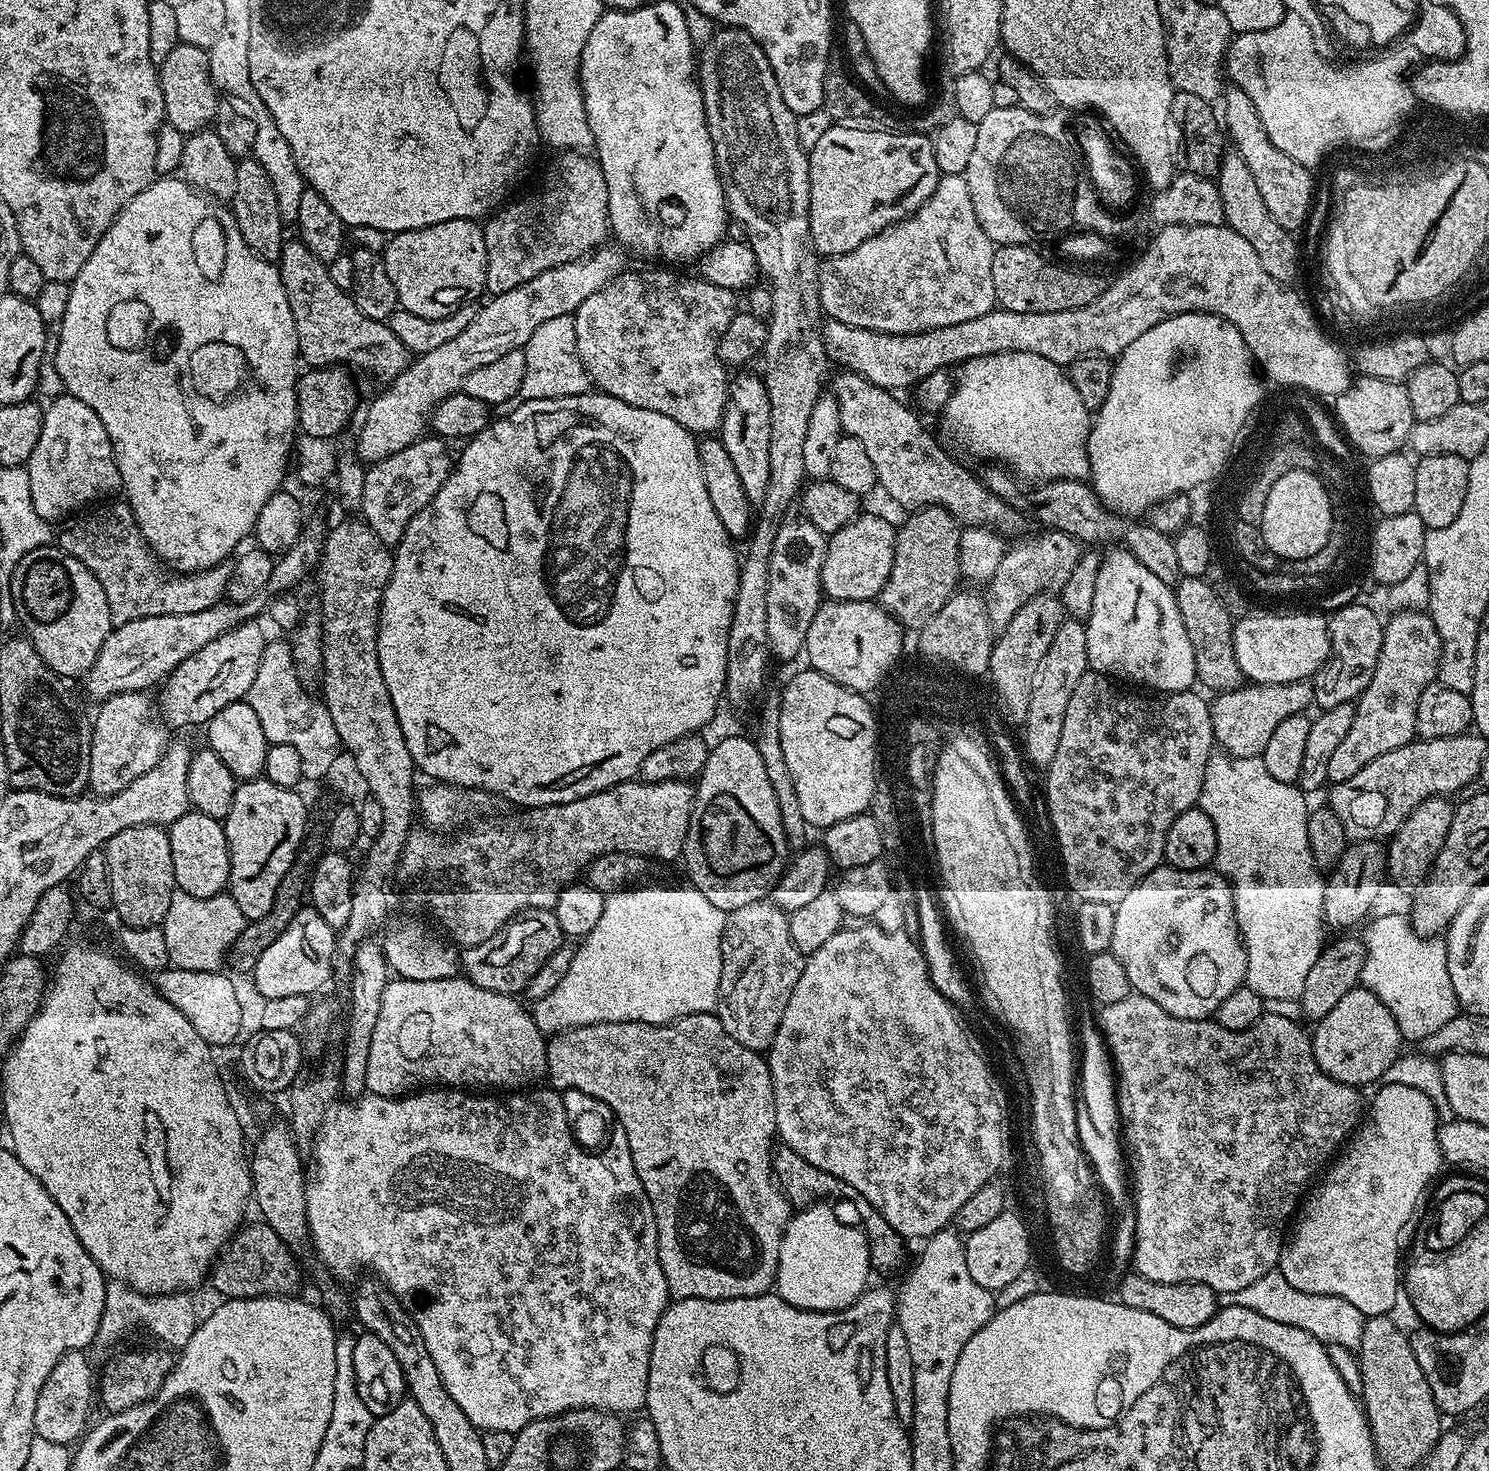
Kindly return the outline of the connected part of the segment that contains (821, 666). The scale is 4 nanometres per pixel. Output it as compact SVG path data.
M829 600L821 603L818 614L814 614L814 622L810 622L810 630L806 630L806 642L803 655L808 656L811 671L826 674L834 682L846 686L851 692L868 694L868 691L891 670L904 648L905 629L900 621L895 620L886 607L876 600Z

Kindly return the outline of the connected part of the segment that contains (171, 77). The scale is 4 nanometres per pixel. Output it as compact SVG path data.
M178 43L158 66L158 83L164 99L164 119L174 130L191 134L203 132L215 121L218 89L210 78L209 49Z

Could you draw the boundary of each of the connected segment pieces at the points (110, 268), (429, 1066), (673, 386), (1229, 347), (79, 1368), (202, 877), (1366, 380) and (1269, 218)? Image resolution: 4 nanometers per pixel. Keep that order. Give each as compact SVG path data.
M157 178L153 180L149 188L142 190L142 194L135 196L134 199L116 215L116 221L106 230L106 234L98 242L94 254L90 254L90 258L86 258L86 266L82 266L80 273L71 280L70 302L66 305L66 314L58 326L58 332L60 332L60 336L57 335L55 337L56 365L58 366L58 374L64 383L64 391L67 395L78 398L84 402L94 414L98 414L98 418L102 420L102 426L106 426L106 434L112 443L112 453L114 454L116 465L118 466L120 488L122 489L122 493L124 492L123 499L132 508L136 525L140 527L140 533L142 534L144 543L147 544L149 549L151 549L151 551L173 572L179 572L181 574L205 572L208 568L223 565L225 563L223 560L226 559L228 555L231 557L233 553L241 547L239 544L242 543L247 536L249 539L250 533L255 529L256 519L258 518L259 512L262 510L262 506L266 506L266 502L275 492L281 491L283 484L280 483L283 482L284 475L286 475L287 472L289 475L290 461L294 456L294 441L298 436L298 425L296 422L296 382L298 373L302 368L302 361L299 354L298 333L295 329L294 317L290 312L286 290L283 289L282 278L280 277L280 271L277 265L273 263L273 261L258 258L258 254L254 254L254 250L250 250L250 246L246 246L246 242L242 238L242 234L236 225L236 219L232 217L231 211L229 211L223 203L213 202L209 200L208 197L201 196L199 192L195 192L188 184L184 183L183 179Z
M399 978L389 979L386 994L382 994L382 1011L378 1013L378 1026L374 1026L374 1038L370 1042L370 1062L366 1062L367 1091L373 1096L399 1098L417 1090L431 1089L433 1086L447 1086L452 1090L524 1090L537 1082L543 1081L548 1071L546 1036L536 1025L536 1019L532 1017L531 1011L525 1008L524 1012L523 1006L525 1007L519 999L513 998L511 995L482 990L466 978L435 980L434 982L418 982L417 980L401 980Z
M624 270L586 298L572 316L576 353L582 358L589 381L604 395L642 410L666 414L666 418L674 418L674 422L694 434L712 434L723 421L730 383L729 369L716 355L716 344L738 311L738 296L735 291L712 285L695 275L679 276L676 270L668 271L672 272Z
M1187 312L1177 316L1167 316L1158 326L1150 326L1146 334L1141 334L1126 346L1126 350L1115 357L1110 378L1110 390L1106 394L1106 402L1095 413L1090 424L1088 434L1088 466L1090 469L1090 483L1101 504L1109 512L1116 513L1121 518L1140 518L1153 508L1158 502L1191 493L1192 489L1200 482L1209 481L1209 476L1221 468L1225 452L1228 452L1230 439L1236 437L1236 428L1240 428L1248 412L1248 402L1254 398L1254 386L1251 381L1257 369L1251 354L1248 353L1246 342L1242 334L1228 320L1214 315L1213 312Z
M83 1351L62 1354L62 1358L58 1358L58 1366L50 1370L50 1378L46 1378L42 1394L38 1394L34 1430L38 1436L46 1438L46 1442L75 1445L89 1427L88 1411L92 1408L92 1398L94 1402L94 1376L92 1380L92 1364L84 1355Z
M189 810L173 822L167 834L170 838L170 858L174 858L177 889L201 902L219 897L216 895L227 889L230 874L230 854L223 823L201 812Z
M1361 375L1353 379L1341 396L1335 397L1334 404L1334 416L1343 435L1361 457L1385 456L1401 451L1408 444L1414 417L1410 410L1410 394L1403 383Z
M1225 151L1220 168L1214 177L1216 189L1222 198L1224 223L1233 228L1250 246L1254 246L1254 254L1258 254L1258 262L1279 284L1291 285L1296 276L1296 267L1300 264L1300 252L1296 249L1296 236L1287 232L1278 222L1274 222L1274 214L1270 214L1262 194L1258 190L1258 182L1254 182L1254 174L1250 174L1250 166L1242 162L1236 151Z

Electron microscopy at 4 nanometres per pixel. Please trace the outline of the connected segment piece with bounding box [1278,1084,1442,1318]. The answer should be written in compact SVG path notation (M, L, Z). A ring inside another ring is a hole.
M1380 1084L1378 1094L1380 1100L1370 1100L1362 1123L1347 1141L1343 1151L1327 1165L1326 1171L1319 1177L1320 1185L1318 1180L1299 1205L1290 1228L1290 1239L1280 1251L1278 1265L1282 1278L1286 1278L1294 1290L1302 1290L1302 1294L1346 1298L1346 1302L1358 1306L1366 1318L1389 1315L1396 1299L1399 1296L1401 1299L1400 1235L1420 1195L1427 1190L1436 1167L1442 1164L1438 1117L1430 1098L1426 1098L1426 1094L1416 1096L1414 1090L1396 1092L1396 1096L1388 1100L1388 1084ZM1388 1108L1392 1108L1392 1128L1388 1128ZM1400 1108L1424 1108L1424 1112L1408 1112L1408 1124L1400 1128Z

